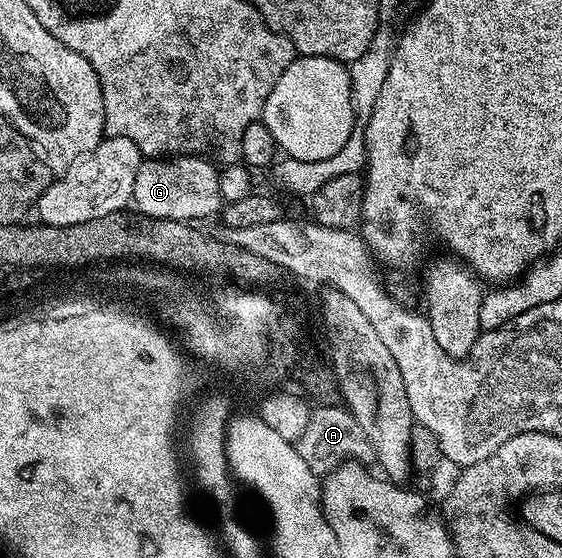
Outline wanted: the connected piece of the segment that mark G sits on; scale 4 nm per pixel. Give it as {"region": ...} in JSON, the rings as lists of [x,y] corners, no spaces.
{"region":[[[178,155],[150,157],[143,160],[133,185],[131,202],[138,213],[164,219],[195,222],[212,214],[223,206],[220,193],[219,168],[205,156]]]}

